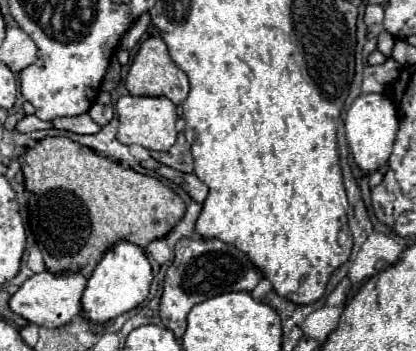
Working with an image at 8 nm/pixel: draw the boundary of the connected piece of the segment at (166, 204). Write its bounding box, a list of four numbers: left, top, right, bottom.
[21,136,185,278]

